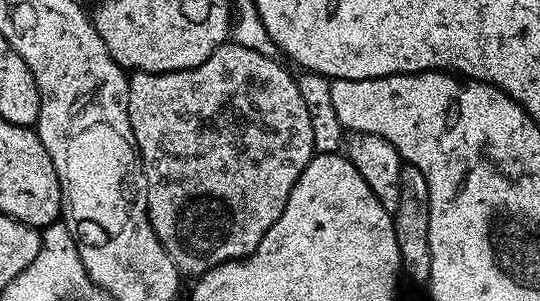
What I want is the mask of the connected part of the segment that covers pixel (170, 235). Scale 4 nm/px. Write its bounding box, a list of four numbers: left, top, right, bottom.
[128,41,316,277]

